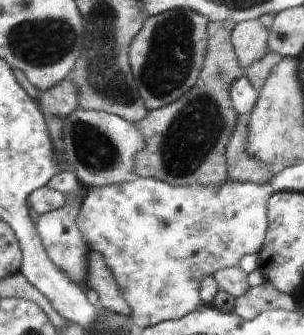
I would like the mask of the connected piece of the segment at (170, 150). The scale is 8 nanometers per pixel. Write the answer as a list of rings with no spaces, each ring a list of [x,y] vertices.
[[[231,20],[209,22],[206,61],[197,83],[175,103],[153,109],[146,119],[135,124],[147,142],[135,154],[136,177],[155,178],[179,186],[221,186],[227,179],[226,147],[237,126],[239,116],[230,100],[233,82],[243,71],[233,51],[230,35],[235,28]]]

